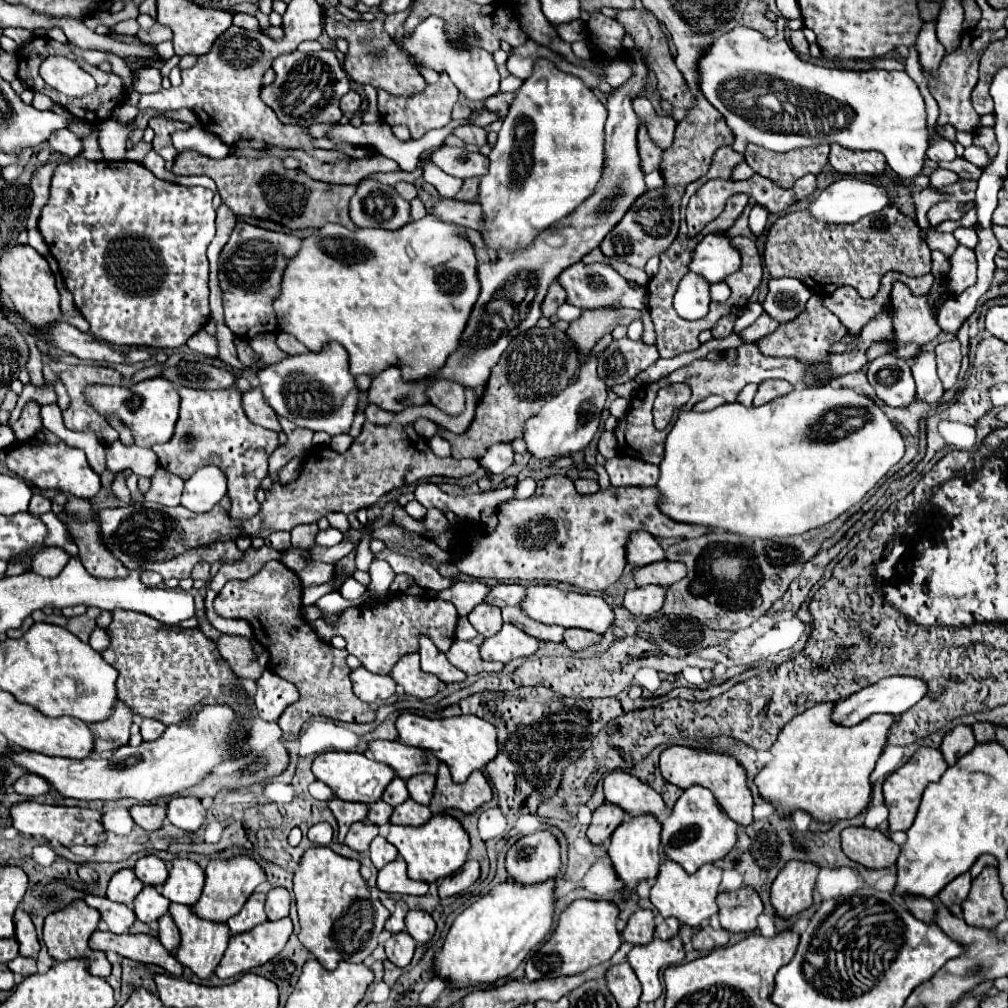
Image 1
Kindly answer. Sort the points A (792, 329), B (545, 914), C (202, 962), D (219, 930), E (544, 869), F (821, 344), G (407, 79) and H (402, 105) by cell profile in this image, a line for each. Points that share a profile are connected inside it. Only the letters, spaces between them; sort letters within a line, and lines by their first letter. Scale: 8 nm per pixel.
A F
B
C D
E
G
H

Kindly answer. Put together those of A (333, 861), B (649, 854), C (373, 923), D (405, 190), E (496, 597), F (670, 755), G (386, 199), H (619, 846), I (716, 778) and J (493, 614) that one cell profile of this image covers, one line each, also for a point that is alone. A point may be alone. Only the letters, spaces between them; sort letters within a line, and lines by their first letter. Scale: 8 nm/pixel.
A C
B H
D
E
F I
G
J

